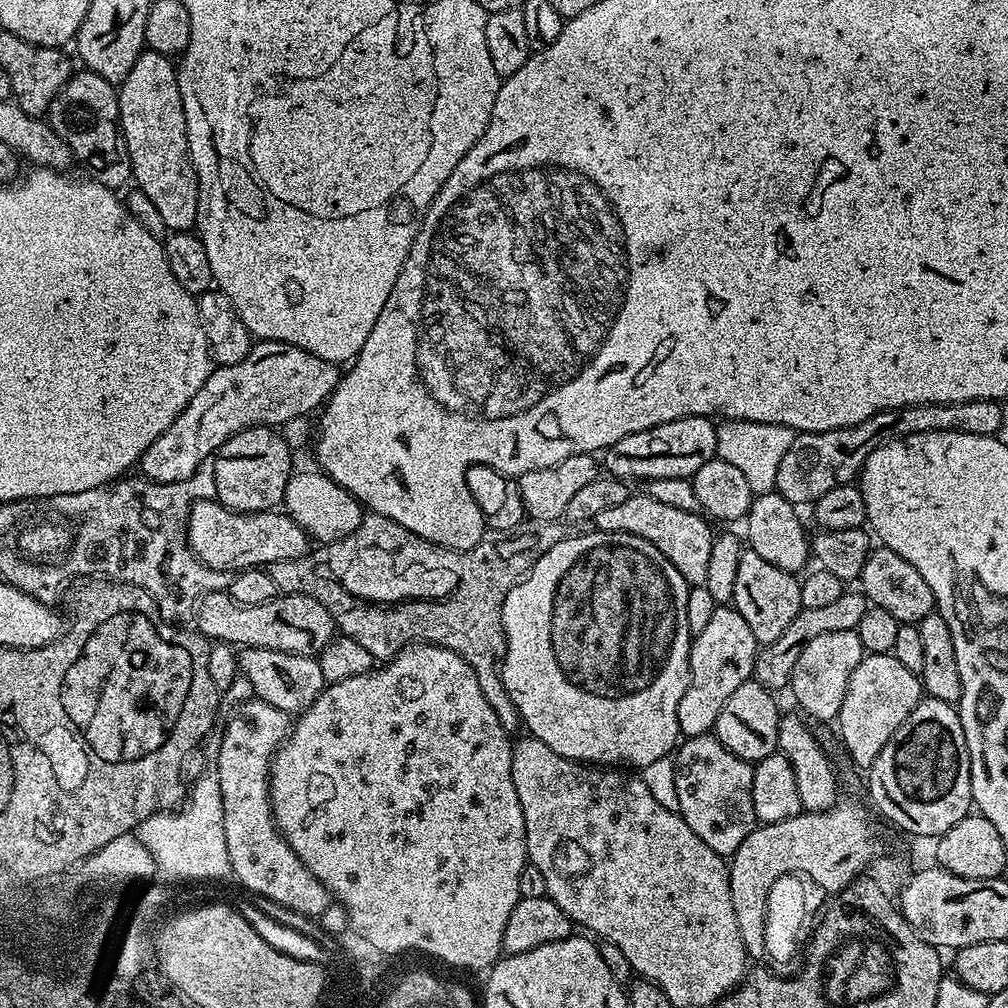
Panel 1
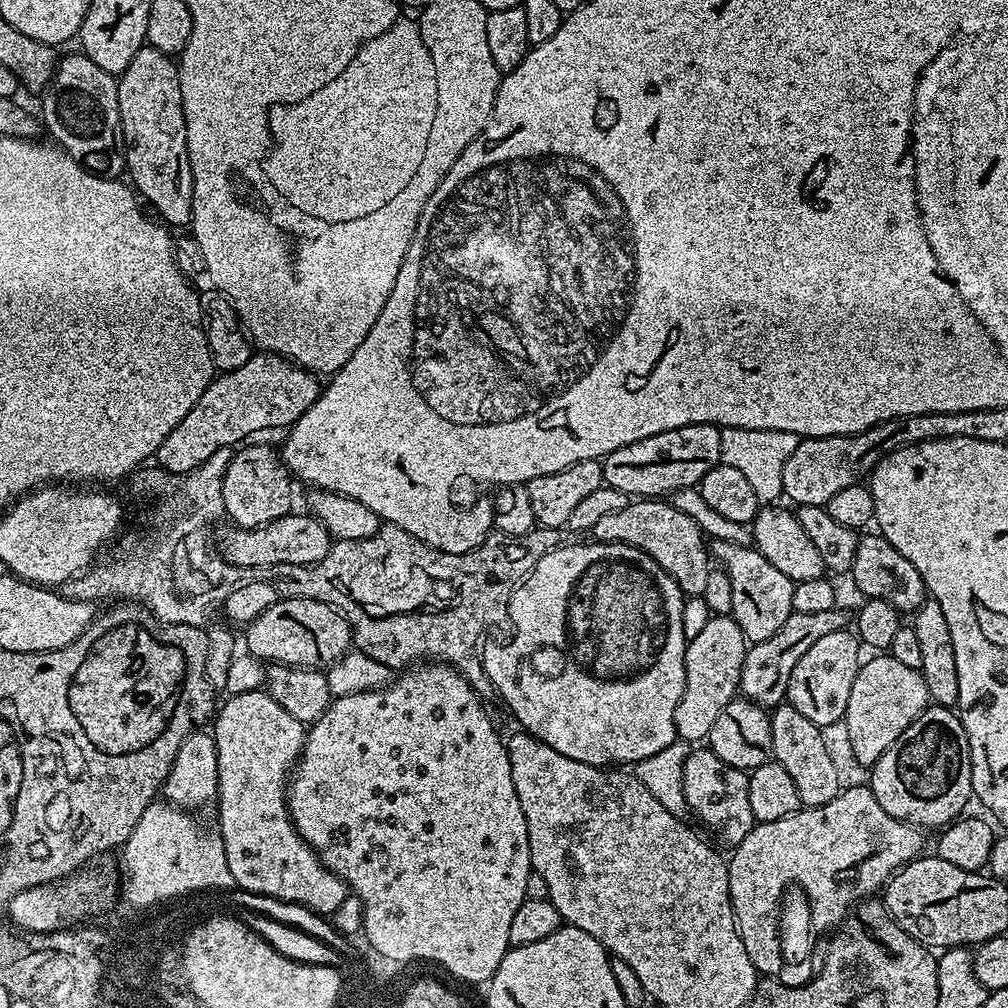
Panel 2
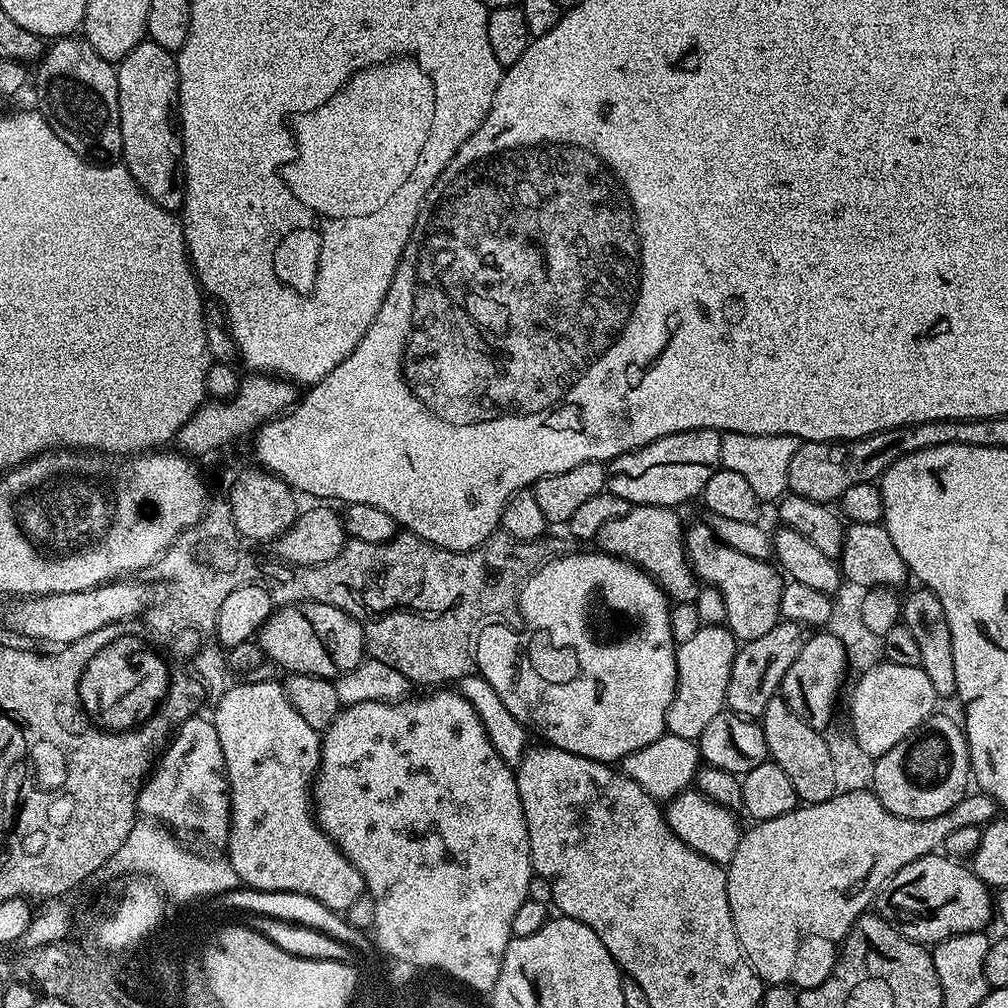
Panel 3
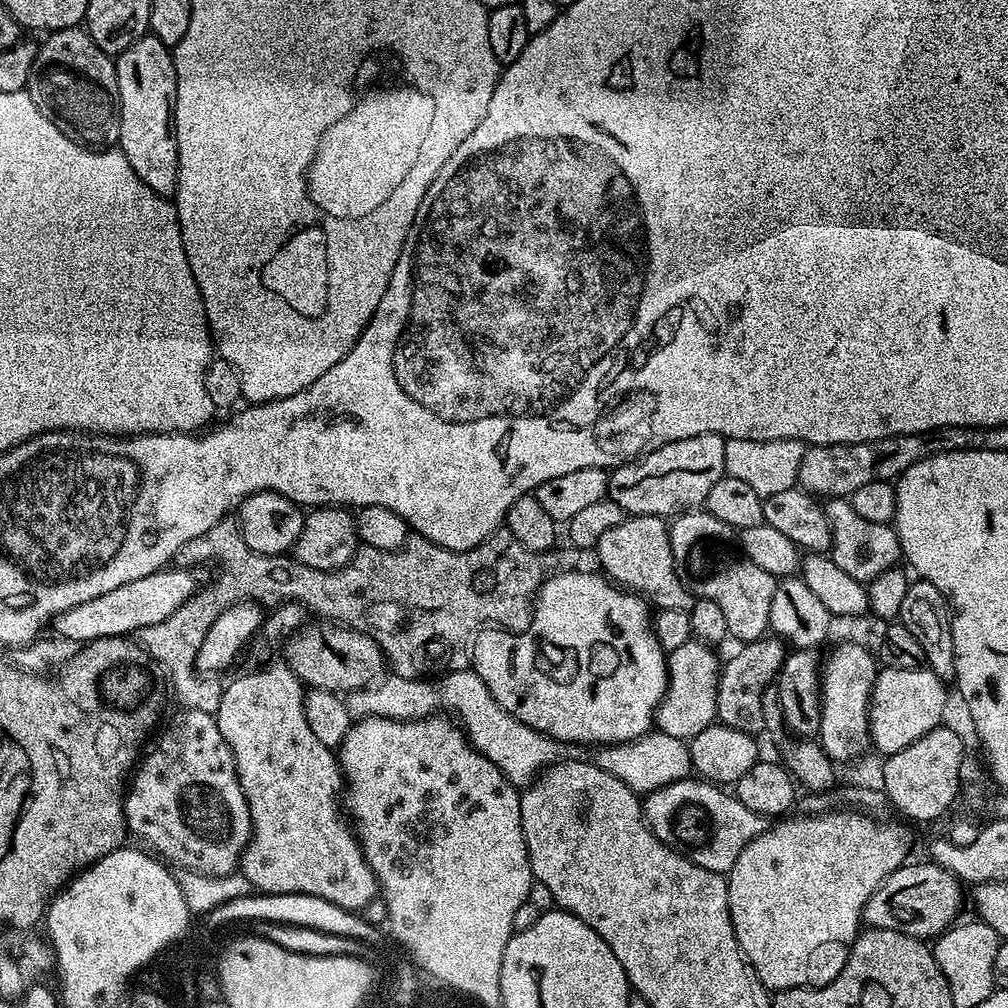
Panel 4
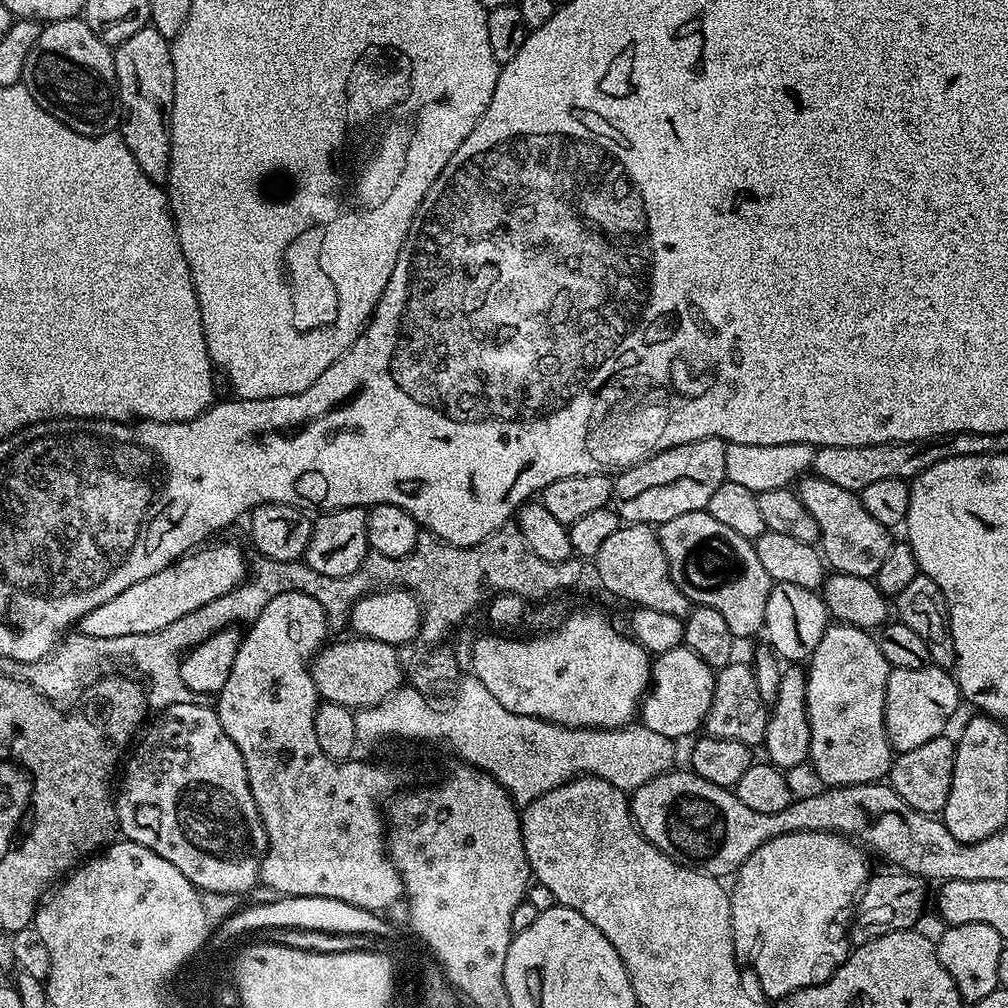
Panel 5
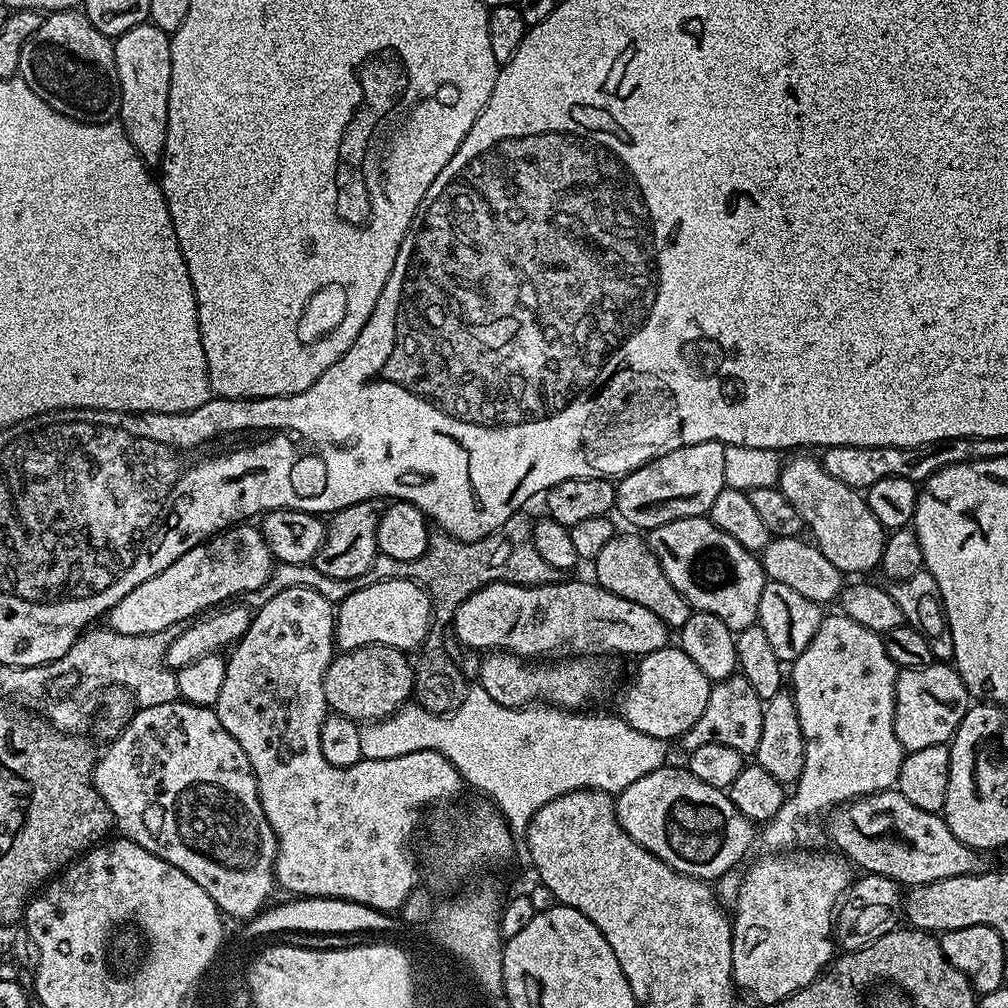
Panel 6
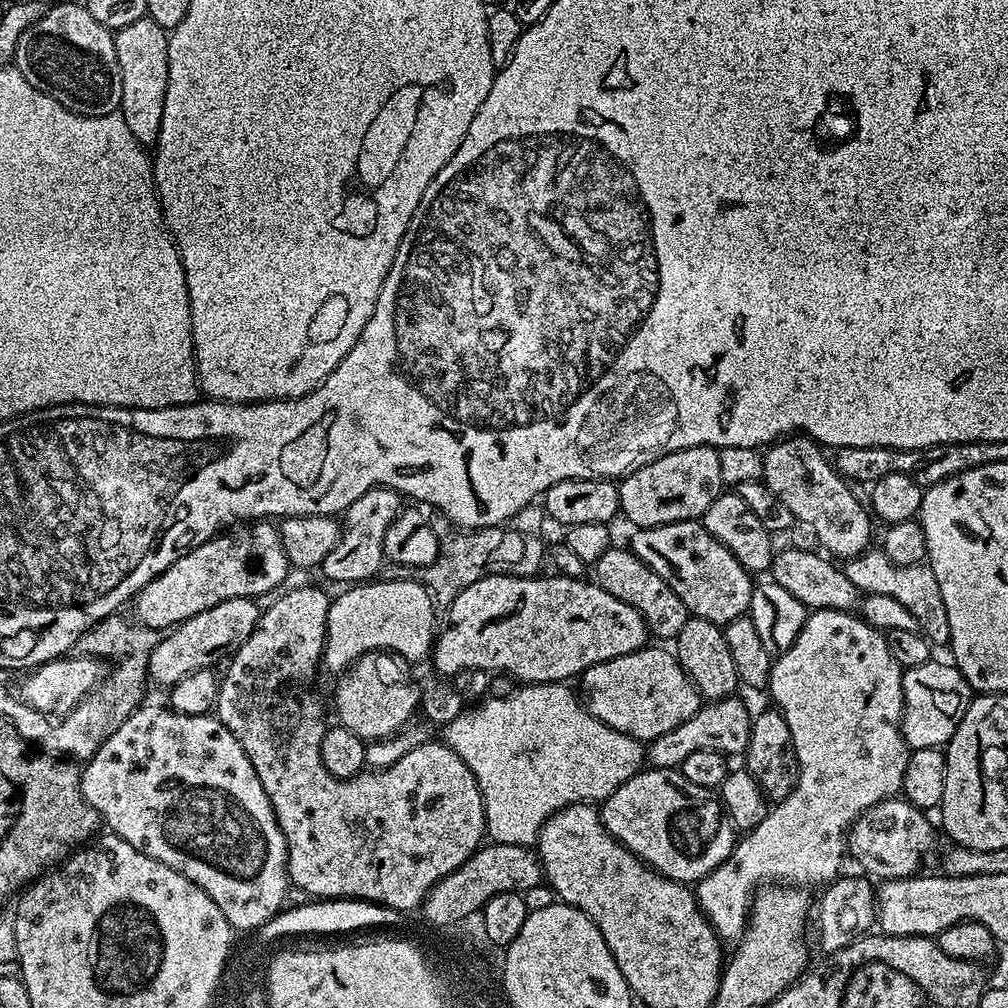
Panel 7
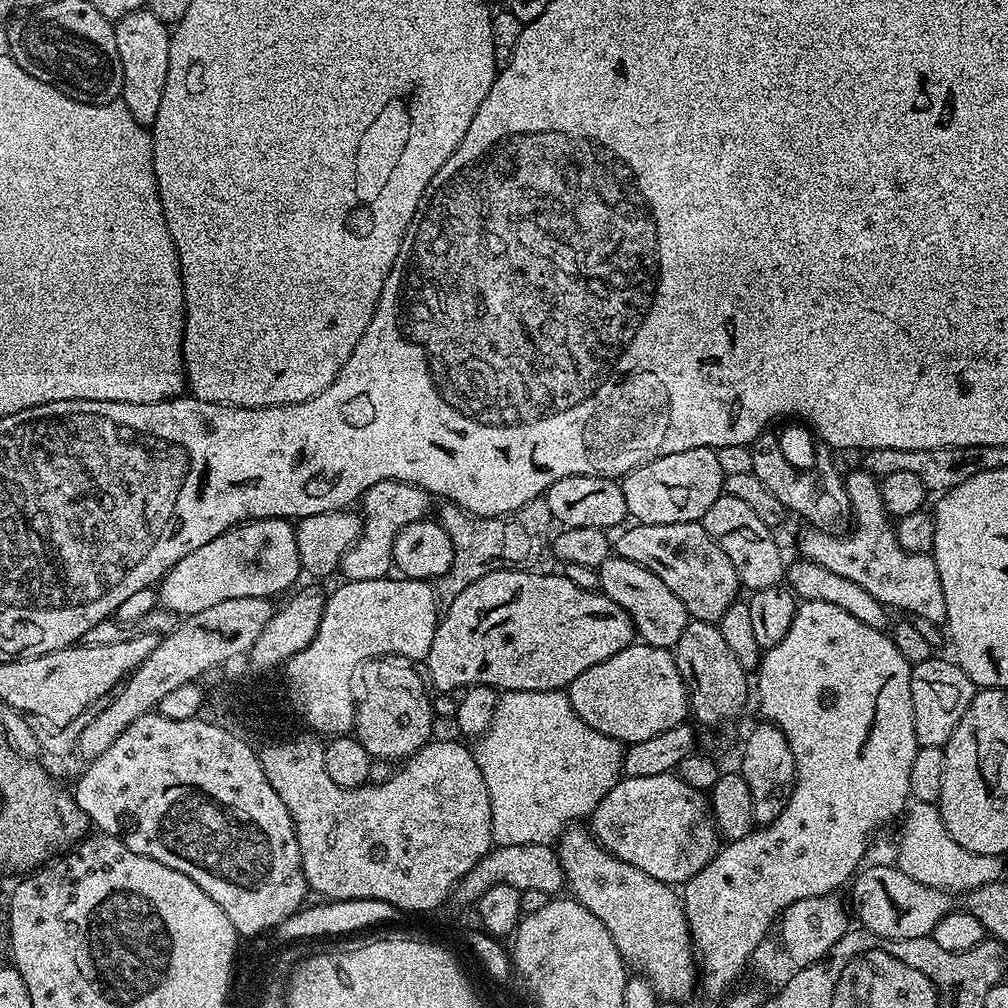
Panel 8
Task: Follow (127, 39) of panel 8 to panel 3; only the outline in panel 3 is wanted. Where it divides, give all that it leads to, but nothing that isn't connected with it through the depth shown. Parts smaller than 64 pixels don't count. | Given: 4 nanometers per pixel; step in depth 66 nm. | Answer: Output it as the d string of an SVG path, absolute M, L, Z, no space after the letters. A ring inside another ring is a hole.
M145 38L119 61L116 77L122 126L122 163L134 182L138 182L138 186L153 202L167 212L179 213L184 207L184 143L178 127L180 79L176 69L176 56Z

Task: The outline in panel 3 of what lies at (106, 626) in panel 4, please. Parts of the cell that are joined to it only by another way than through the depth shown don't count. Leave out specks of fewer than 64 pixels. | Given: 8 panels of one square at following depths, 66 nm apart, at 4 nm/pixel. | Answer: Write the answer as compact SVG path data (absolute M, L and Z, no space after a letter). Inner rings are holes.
M121 578L85 592L24 598L19 601L20 609L13 614L12 620L17 630L32 640L45 640L48 646L73 644L78 638L86 638L86 634L94 634L94 630L102 630L102 626L132 622L136 615L139 617L147 612L148 588L132 580L135 579Z

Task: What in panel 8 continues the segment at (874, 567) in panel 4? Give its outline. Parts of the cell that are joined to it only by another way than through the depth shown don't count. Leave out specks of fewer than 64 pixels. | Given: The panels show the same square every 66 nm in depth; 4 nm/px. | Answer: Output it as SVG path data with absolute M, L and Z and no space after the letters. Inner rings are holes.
M771 431L761 432L760 437L752 441L752 472L786 506L789 513L801 516L811 527L819 528L822 532L844 534L849 531L853 523L852 503L846 494L846 486L842 479L842 472L832 465L832 460L824 450L817 451L816 464L808 469L796 469L786 462L786 457L780 449L780 441Z

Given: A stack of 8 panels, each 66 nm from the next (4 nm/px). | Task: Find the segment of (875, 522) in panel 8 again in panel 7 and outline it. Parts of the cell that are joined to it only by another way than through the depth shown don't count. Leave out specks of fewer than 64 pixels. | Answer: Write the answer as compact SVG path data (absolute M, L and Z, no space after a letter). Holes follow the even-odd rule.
M869 550L863 556L855 556L843 565L846 578L854 582L861 593L877 598L889 596L897 600L916 619L915 627L933 645L947 645L950 641L950 618L946 618L946 602L942 602L942 590L938 590L938 578L934 578L927 563L914 566L898 566L886 558L882 550Z

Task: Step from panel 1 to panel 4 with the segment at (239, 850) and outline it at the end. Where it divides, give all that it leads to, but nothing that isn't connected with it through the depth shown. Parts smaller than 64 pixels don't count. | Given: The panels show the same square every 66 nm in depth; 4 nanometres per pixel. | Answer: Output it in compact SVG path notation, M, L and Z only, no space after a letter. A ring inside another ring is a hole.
M277 662L277 664L268 664L265 668L256 668L253 672L238 677L237 680L227 681L222 698L216 706L214 715L218 722L218 730L222 730L222 738L226 738L226 746L230 746L230 750L234 754L234 766L238 774L238 782L242 786L242 794L246 794L246 802L250 808L250 818L252 819L252 838L248 845L244 847L244 854L240 858L239 871L251 882L257 893L275 894L277 896L291 896L293 894L297 896L317 896L325 899L326 902L332 902L338 907L356 914L378 896L376 876L366 862L364 851L360 848L360 841L356 839L353 825L349 823L342 811L342 773L337 757L334 755L333 749L322 746L322 742L318 742L314 730L310 730L310 722L306 722L306 714L304 713L305 691L305 685L301 684L300 679L289 670L287 664Z

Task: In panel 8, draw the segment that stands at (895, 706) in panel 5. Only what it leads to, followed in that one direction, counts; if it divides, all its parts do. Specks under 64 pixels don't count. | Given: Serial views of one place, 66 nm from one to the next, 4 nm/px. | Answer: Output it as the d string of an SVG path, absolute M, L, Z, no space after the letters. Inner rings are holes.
M933 658L912 669L910 702L914 710L914 734L917 745L922 748L943 748L948 743L978 691L959 664L948 660Z

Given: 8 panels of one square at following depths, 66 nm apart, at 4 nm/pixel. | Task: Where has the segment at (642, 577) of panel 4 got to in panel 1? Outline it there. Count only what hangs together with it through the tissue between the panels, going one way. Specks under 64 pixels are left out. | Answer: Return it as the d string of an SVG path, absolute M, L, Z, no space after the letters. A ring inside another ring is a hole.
M630 494L626 502L602 510L602 514L596 516L594 524L602 532L625 532L638 538L646 538L646 542L658 546L658 550L662 550L662 554L670 558L674 570L682 574L689 586L702 586L706 582L714 531L711 528L713 525L700 512L677 510L675 506L665 506L663 502L658 502L658 498L650 498L646 494Z

